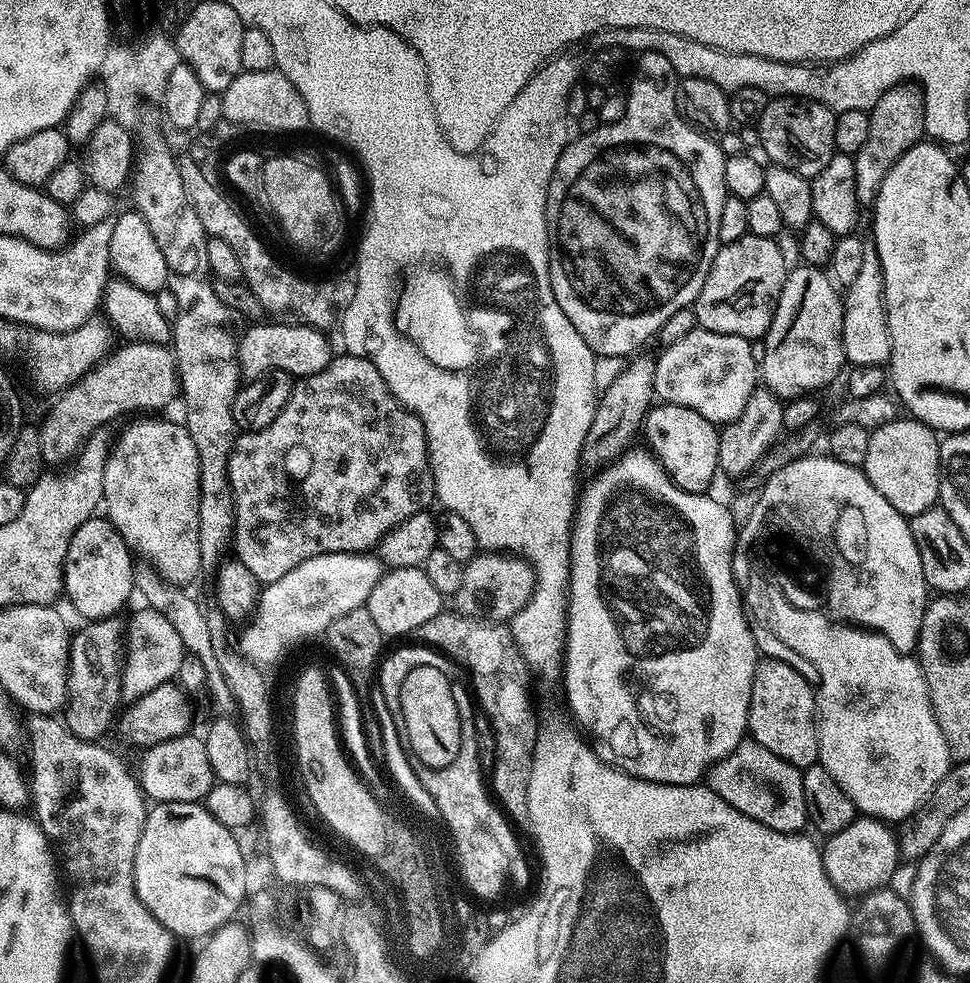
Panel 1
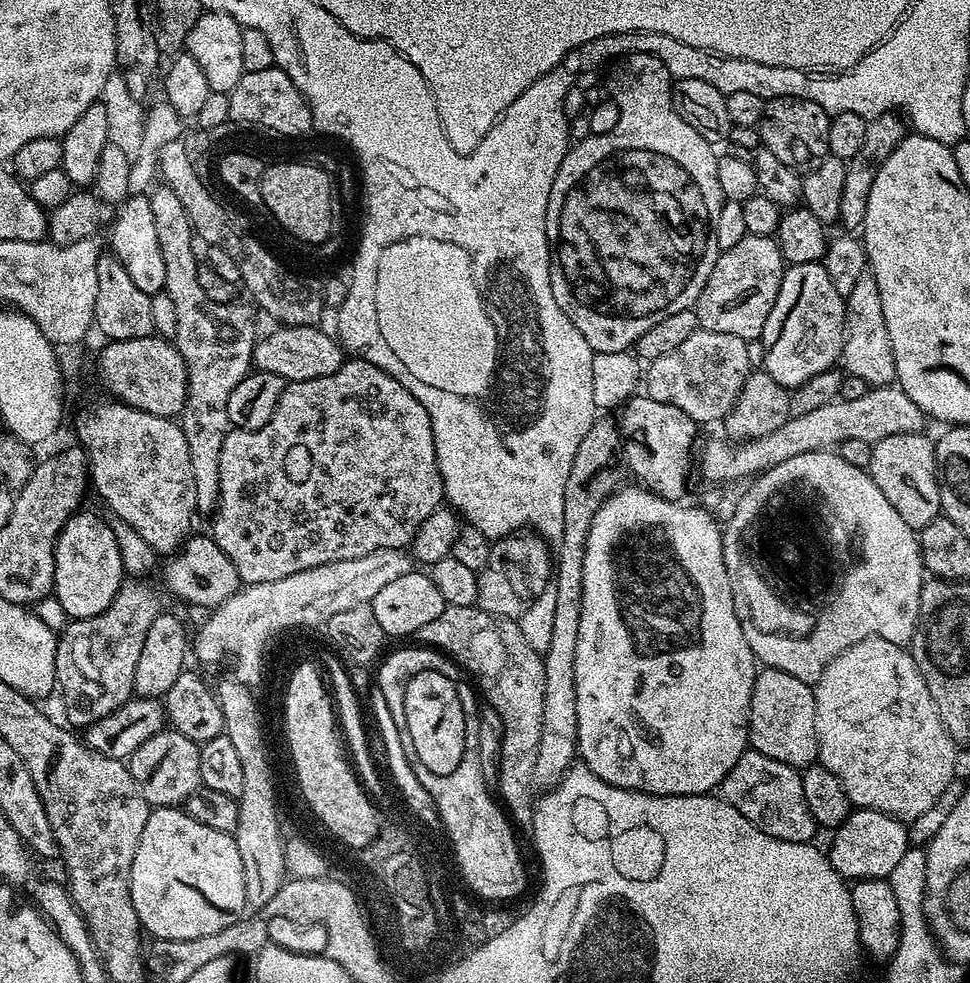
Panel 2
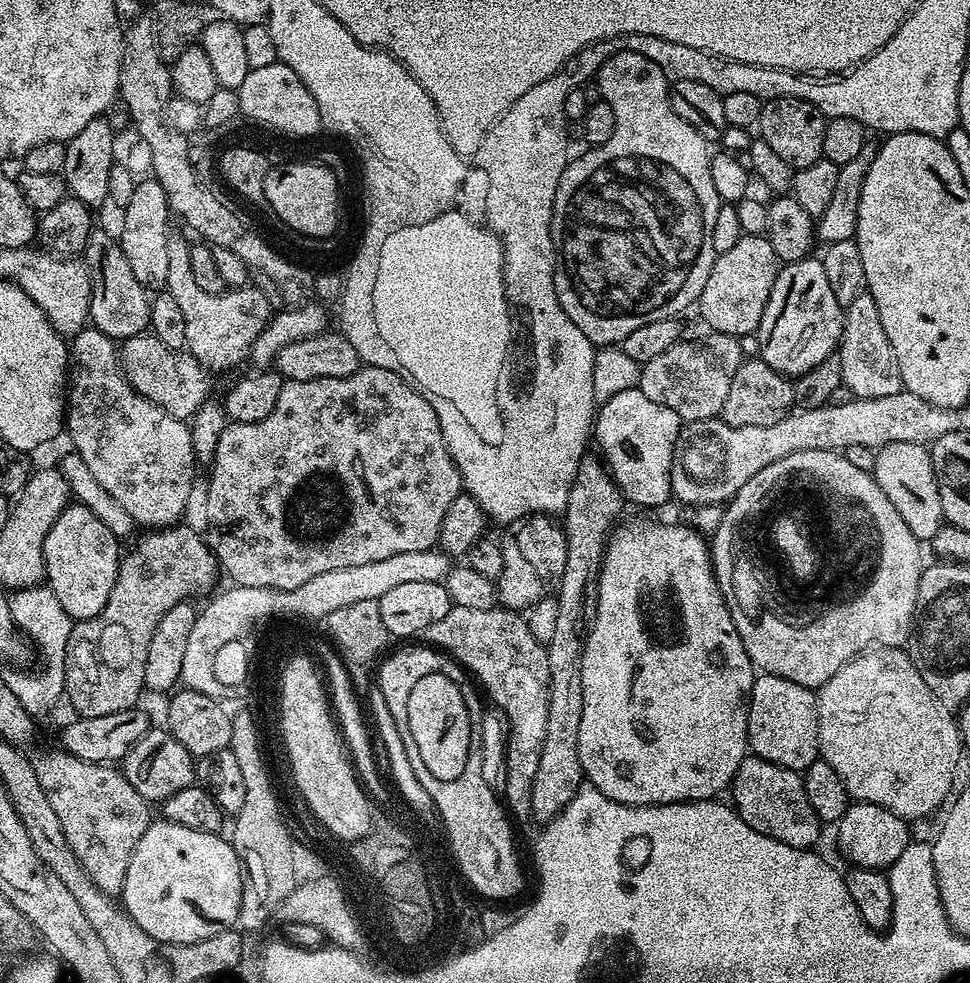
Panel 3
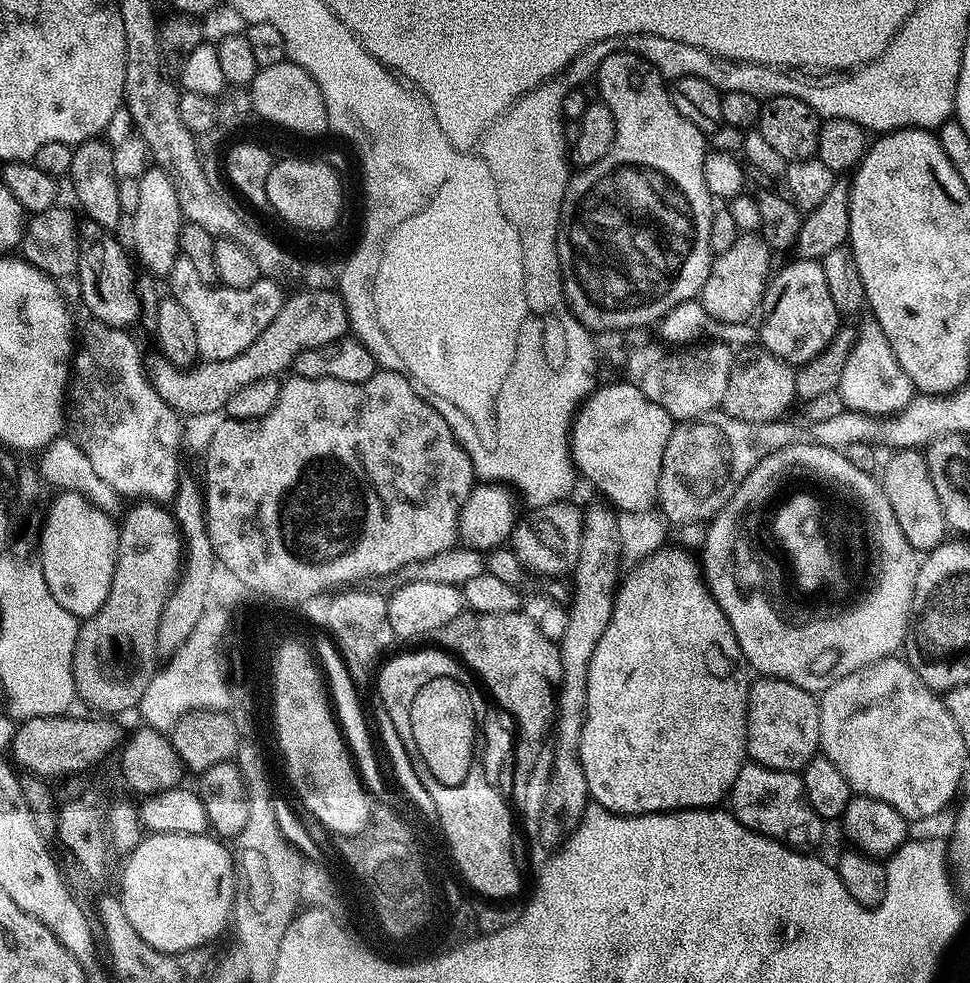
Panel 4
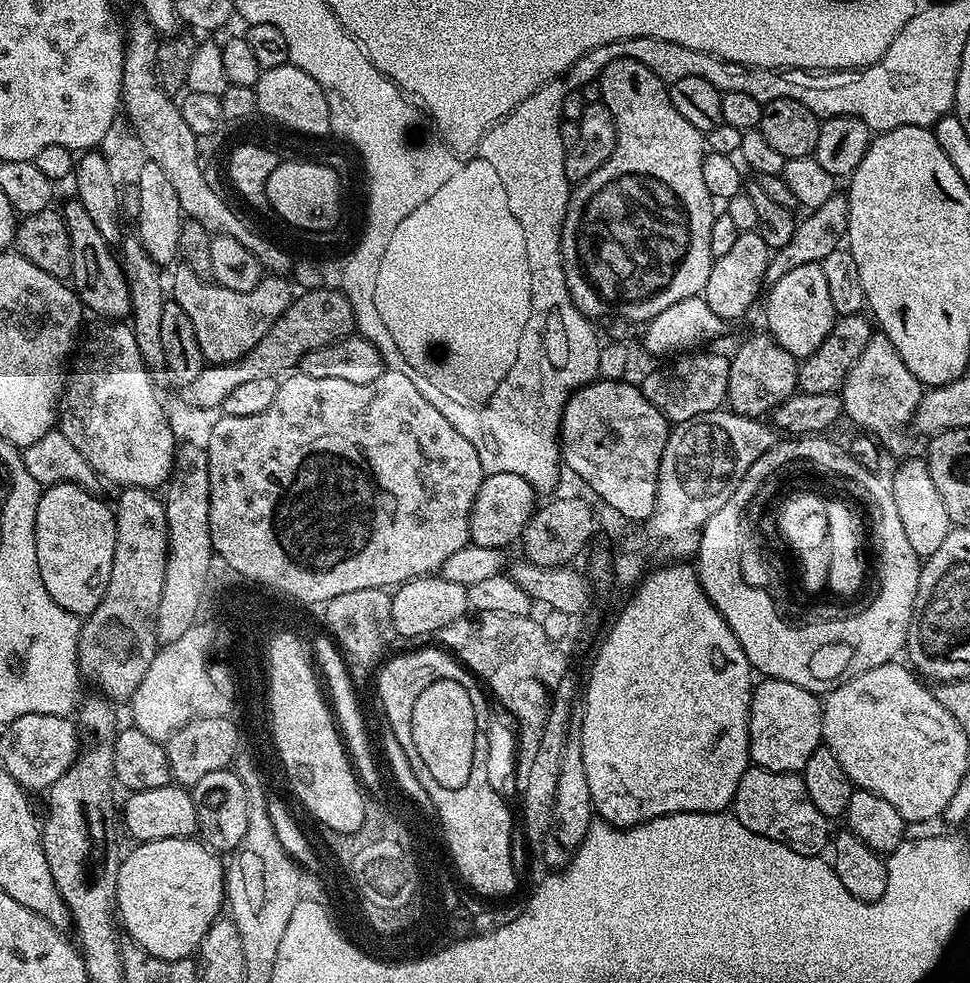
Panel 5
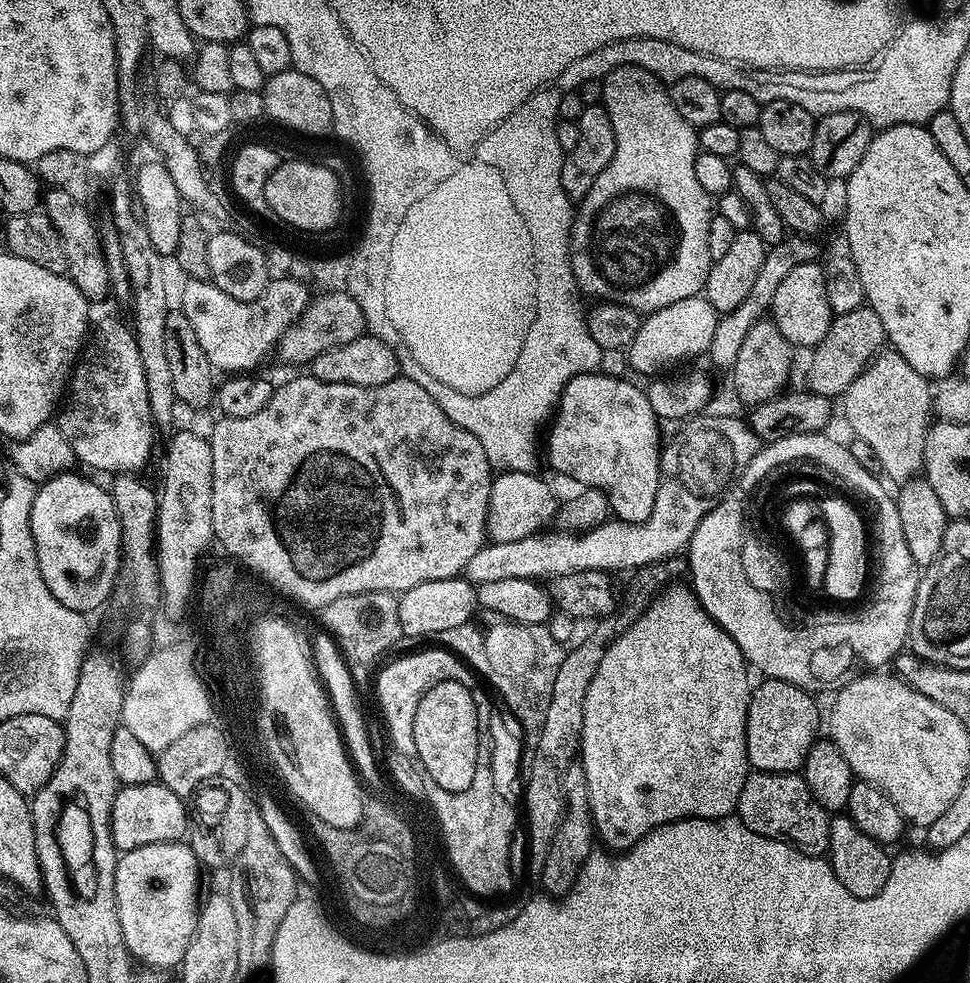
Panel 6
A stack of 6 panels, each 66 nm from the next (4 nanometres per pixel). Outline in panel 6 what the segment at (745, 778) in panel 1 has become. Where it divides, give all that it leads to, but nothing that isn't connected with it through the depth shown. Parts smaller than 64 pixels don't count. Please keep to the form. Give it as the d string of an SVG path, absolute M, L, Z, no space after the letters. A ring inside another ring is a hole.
M749 771L736 812L739 820L754 830L754 834L786 842L808 856L823 857L828 852L830 816L822 806L818 806L814 794L810 794L810 786L806 786L803 775L795 772Z

